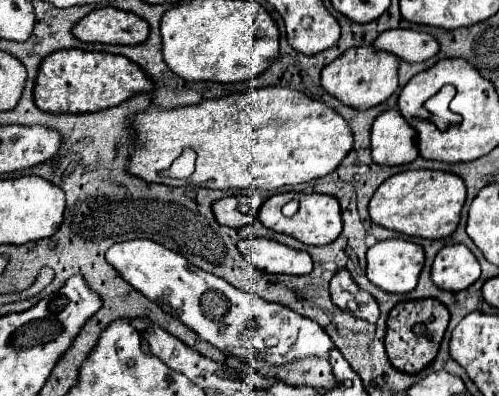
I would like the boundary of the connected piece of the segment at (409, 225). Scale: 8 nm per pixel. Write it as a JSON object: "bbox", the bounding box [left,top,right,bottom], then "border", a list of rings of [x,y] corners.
{"bbox":[369,171,465,237],"border":[[[401,171],[379,185],[369,201],[371,223],[409,237],[449,237],[461,217],[465,203],[465,183],[445,171]]]}

